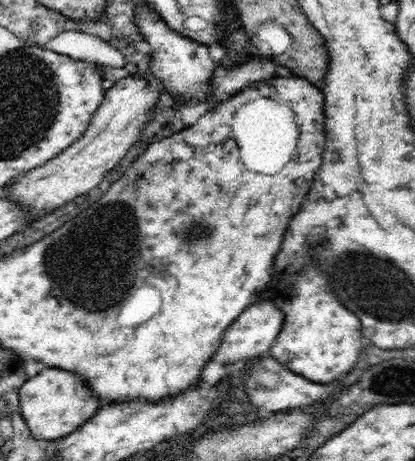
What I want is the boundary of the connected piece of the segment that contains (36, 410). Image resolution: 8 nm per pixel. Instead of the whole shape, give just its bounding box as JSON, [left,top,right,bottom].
[19,368,98,440]

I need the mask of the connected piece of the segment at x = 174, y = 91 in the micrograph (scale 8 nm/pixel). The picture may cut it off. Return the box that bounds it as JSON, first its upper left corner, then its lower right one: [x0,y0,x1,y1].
[134,2,216,106]

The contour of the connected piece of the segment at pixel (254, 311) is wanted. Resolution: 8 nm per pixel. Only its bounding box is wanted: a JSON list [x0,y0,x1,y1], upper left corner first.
[212,301,284,363]

